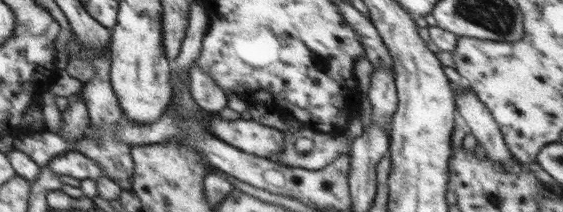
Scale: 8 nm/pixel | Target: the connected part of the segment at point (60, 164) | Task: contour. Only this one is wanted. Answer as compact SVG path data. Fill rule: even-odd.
M75 150L55 156L46 166L57 175L70 176L80 181L85 179L97 181L105 177L103 169L97 163Z

